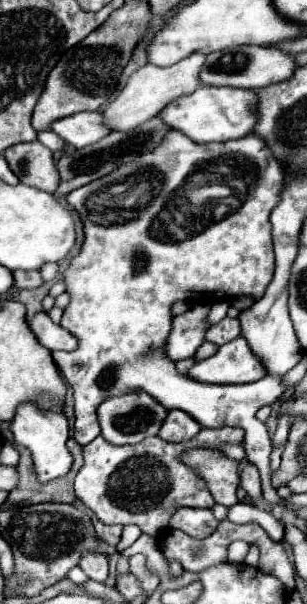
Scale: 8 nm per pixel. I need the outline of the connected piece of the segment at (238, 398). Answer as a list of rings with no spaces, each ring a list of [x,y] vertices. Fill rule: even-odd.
[[[171,130],[167,134],[167,138],[163,138],[163,142],[153,150],[153,152],[147,152],[147,154],[141,154],[139,158],[135,158],[135,162],[127,162],[127,166],[121,166],[119,170],[87,184],[87,186],[81,186],[77,190],[73,190],[69,196],[67,196],[67,202],[81,214],[81,220],[83,220],[83,228],[85,228],[85,242],[81,246],[81,252],[71,260],[71,266],[63,272],[63,280],[67,284],[67,292],[71,294],[71,304],[65,308],[63,312],[63,318],[61,318],[61,326],[65,330],[69,330],[77,340],[79,340],[79,346],[77,350],[69,352],[62,356],[62,353],[53,351],[52,357],[57,364],[59,370],[63,372],[65,380],[71,384],[73,392],[75,392],[75,440],[85,446],[87,442],[91,442],[93,438],[97,438],[101,434],[101,426],[99,426],[99,420],[97,420],[97,406],[107,400],[109,396],[119,396],[119,394],[127,394],[131,390],[143,390],[147,394],[151,394],[153,398],[159,398],[159,402],[163,402],[167,408],[179,408],[187,414],[191,414],[193,418],[199,420],[199,424],[203,428],[221,428],[221,426],[239,426],[247,432],[247,458],[249,462],[253,462],[259,472],[261,472],[261,482],[263,482],[263,498],[271,504],[279,504],[283,498],[277,494],[277,490],[271,486],[271,468],[269,468],[269,456],[271,456],[271,450],[273,450],[273,444],[271,444],[271,438],[269,434],[265,434],[265,424],[259,422],[255,418],[255,412],[265,406],[265,404],[275,404],[281,400],[283,392],[287,390],[287,386],[283,386],[281,382],[281,376],[265,376],[257,382],[251,382],[251,384],[201,384],[193,378],[189,378],[187,374],[181,374],[177,372],[175,368],[175,362],[171,358],[167,358],[165,354],[165,344],[167,344],[167,338],[169,338],[169,332],[171,332],[171,322],[173,322],[173,314],[171,314],[171,306],[177,302],[177,300],[189,300],[189,302],[217,302],[217,300],[223,300],[223,296],[227,298],[237,298],[241,294],[249,294],[253,298],[261,298],[265,294],[265,288],[269,286],[271,278],[273,278],[273,270],[275,270],[275,254],[273,254],[273,242],[271,242],[271,224],[269,224],[269,214],[271,210],[279,204],[281,200],[281,190],[283,190],[283,184],[285,184],[285,168],[283,164],[271,154],[271,148],[265,144],[265,140],[257,134],[249,134],[245,138],[239,138],[239,140],[229,140],[229,142],[219,142],[219,144],[197,144],[197,142],[191,142],[183,132],[179,130]],[[205,168],[221,168],[219,172],[223,174],[223,178],[237,178],[237,180],[243,180],[243,204],[239,204],[239,210],[235,208],[227,208],[223,210],[225,214],[223,216],[209,216],[209,220],[191,220],[191,214],[181,214],[181,204],[175,204],[175,208],[171,208],[171,194],[177,192],[187,178],[191,178],[193,174],[197,174],[199,170],[205,170]],[[125,182],[125,192],[115,196],[109,192],[109,188],[113,184],[123,184]],[[137,254],[143,254],[143,262],[141,262],[141,268],[137,268]]]

